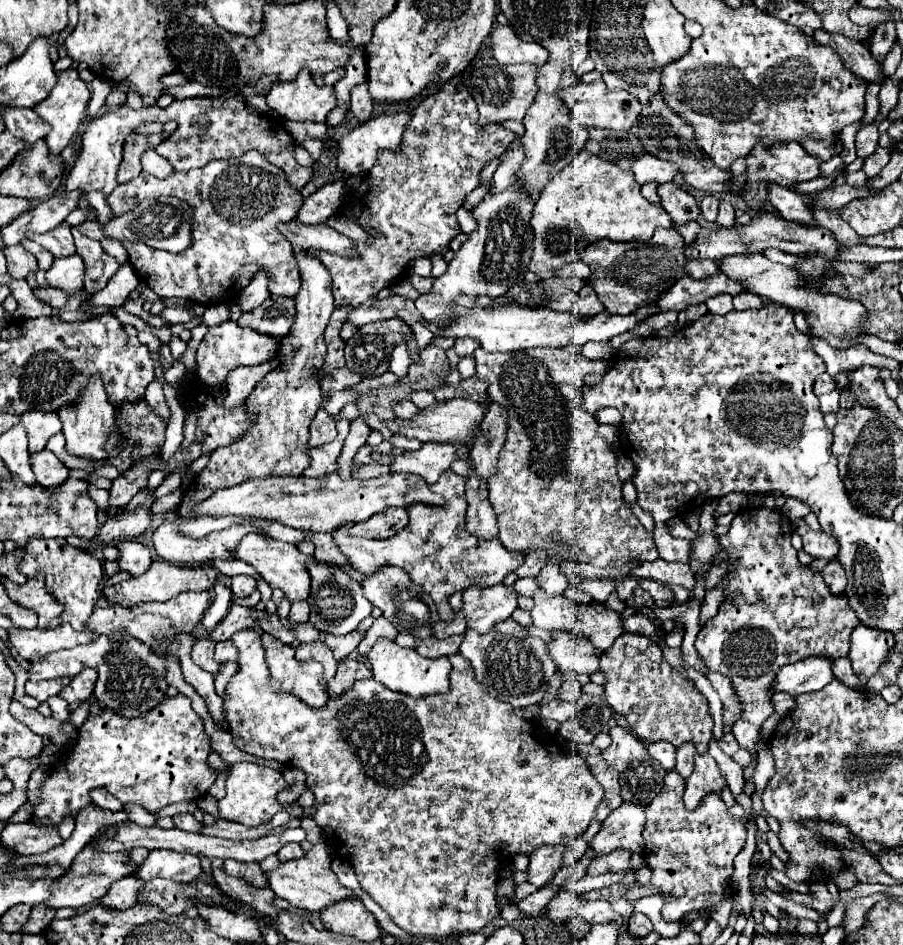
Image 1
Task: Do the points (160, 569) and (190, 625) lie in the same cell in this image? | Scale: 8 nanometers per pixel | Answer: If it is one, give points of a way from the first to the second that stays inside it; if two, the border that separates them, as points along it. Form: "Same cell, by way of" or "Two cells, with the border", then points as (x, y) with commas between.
Two cells, with the border (132, 607), (146, 602), (166, 602), (178, 596), (181, 592), (193, 591), (199, 593), (205, 590), (212, 590)

